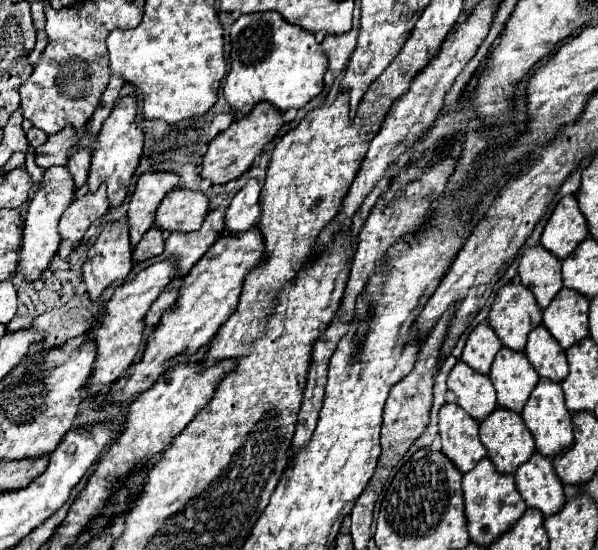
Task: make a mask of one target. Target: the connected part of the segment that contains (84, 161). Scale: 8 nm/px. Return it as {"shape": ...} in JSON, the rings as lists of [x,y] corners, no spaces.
{"shape":[[[85,148],[77,152],[77,156],[72,156],[67,163],[67,168],[70,168],[70,174],[74,178],[76,188],[80,188],[82,184],[86,184],[86,176],[90,172],[90,150]]]}

